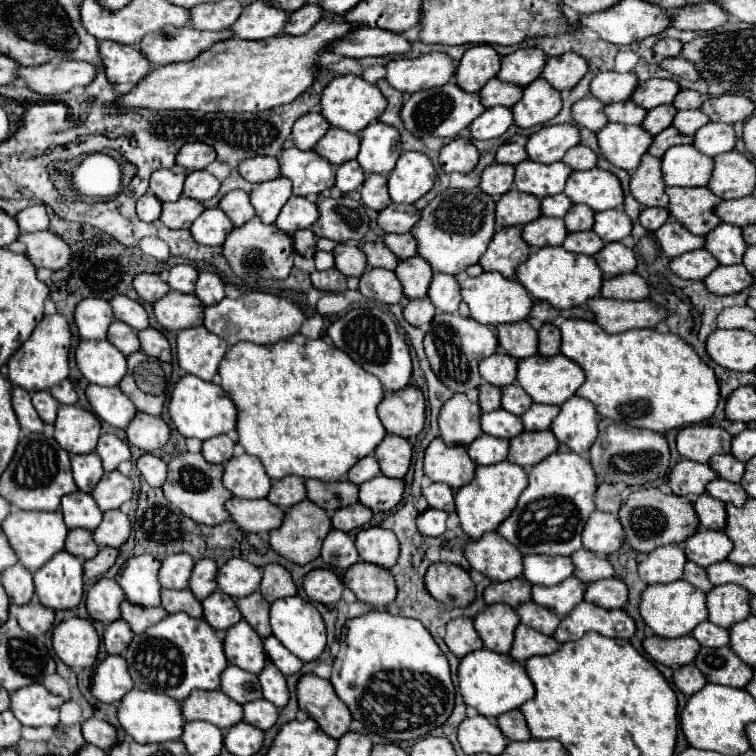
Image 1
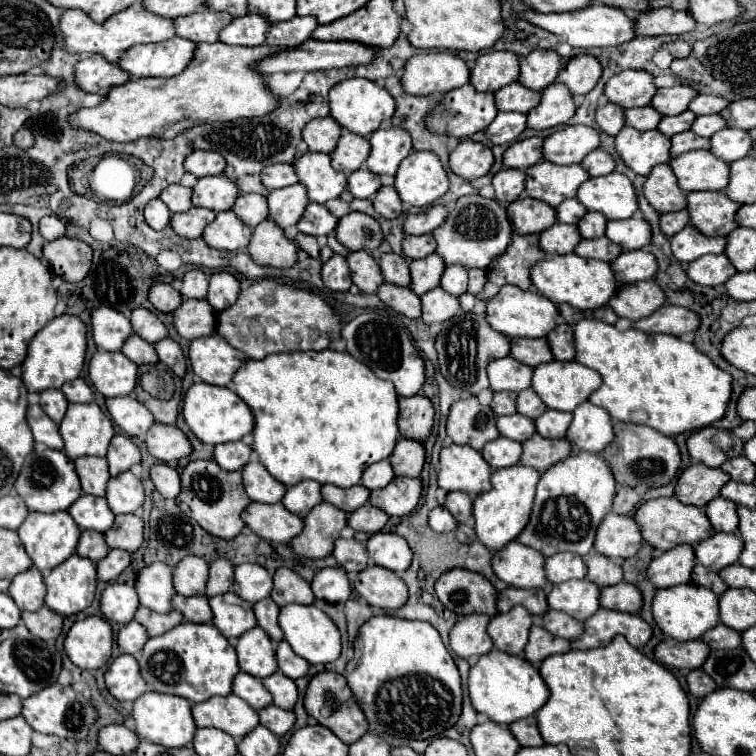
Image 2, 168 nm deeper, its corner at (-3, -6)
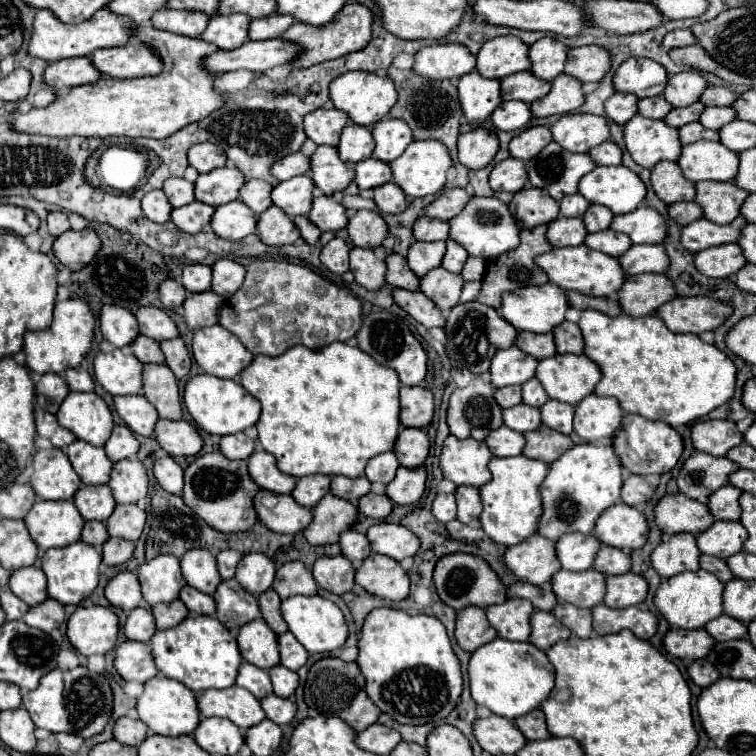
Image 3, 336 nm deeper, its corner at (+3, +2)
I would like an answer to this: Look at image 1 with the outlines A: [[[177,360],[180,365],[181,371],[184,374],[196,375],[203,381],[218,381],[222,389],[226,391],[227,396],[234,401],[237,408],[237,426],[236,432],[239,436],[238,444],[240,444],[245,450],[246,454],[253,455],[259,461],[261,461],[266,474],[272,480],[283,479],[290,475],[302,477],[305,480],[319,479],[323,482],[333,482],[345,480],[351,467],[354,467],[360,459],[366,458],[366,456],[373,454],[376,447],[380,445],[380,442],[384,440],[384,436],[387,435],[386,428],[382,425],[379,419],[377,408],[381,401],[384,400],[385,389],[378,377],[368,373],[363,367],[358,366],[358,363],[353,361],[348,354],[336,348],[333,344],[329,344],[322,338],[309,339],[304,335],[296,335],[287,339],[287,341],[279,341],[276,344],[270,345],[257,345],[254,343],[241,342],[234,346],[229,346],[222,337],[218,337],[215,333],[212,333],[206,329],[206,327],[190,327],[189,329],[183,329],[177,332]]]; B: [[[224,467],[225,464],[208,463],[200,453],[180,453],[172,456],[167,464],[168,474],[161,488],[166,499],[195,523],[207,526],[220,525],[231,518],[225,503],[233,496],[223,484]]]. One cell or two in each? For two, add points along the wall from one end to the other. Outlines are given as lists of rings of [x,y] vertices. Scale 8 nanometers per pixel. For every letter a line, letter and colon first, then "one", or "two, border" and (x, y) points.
A: two, border (229, 346), (219, 363), (217, 379)
B: one

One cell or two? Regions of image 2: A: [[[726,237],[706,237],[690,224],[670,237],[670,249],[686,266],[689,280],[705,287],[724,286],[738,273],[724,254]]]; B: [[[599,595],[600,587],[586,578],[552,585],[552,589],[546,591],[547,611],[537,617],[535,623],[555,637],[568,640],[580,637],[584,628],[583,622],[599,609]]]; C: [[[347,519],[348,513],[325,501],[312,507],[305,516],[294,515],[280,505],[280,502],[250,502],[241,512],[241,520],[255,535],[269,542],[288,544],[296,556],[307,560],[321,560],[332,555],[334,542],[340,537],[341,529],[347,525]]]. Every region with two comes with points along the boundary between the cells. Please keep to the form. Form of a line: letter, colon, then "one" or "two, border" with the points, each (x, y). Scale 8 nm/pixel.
A: two, border (723, 253), (703, 254), (685, 265)
B: two, border (548, 608), (566, 612), (582, 622)
C: two, border (302, 516), (303, 526), (288, 544)

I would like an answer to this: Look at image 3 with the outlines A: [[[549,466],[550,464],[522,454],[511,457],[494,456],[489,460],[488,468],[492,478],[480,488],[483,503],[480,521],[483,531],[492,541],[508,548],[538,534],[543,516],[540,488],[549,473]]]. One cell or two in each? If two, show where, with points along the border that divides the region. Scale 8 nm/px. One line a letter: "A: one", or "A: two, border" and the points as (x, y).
A: one

